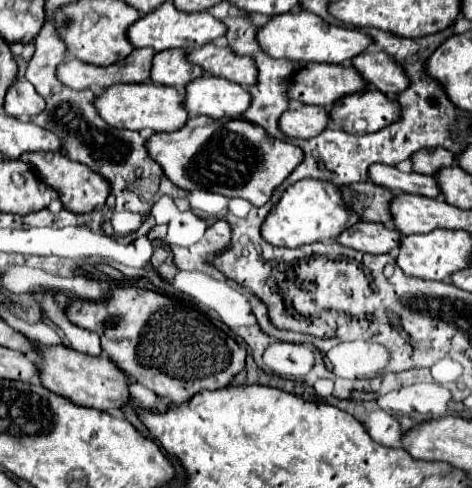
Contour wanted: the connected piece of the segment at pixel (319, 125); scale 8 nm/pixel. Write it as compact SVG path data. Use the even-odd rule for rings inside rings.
M296 106L286 110L280 120L278 128L288 138L312 138L318 136L328 124L328 110L322 106Z

